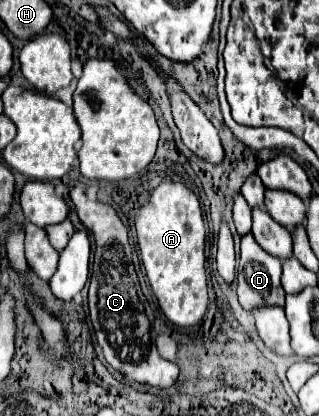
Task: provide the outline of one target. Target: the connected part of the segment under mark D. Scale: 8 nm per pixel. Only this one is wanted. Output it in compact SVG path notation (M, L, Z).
M248 232L240 242L238 264L238 298L246 310L252 306L284 306L284 288L280 284L282 262L276 256L268 256L260 248L254 236Z

